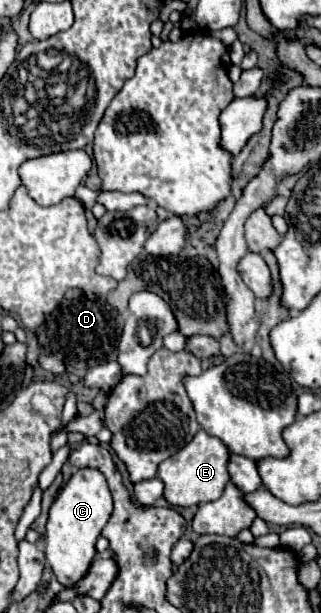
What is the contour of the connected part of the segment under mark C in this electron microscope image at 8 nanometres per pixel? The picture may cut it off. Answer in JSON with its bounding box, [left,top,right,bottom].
[44,469,112,587]

